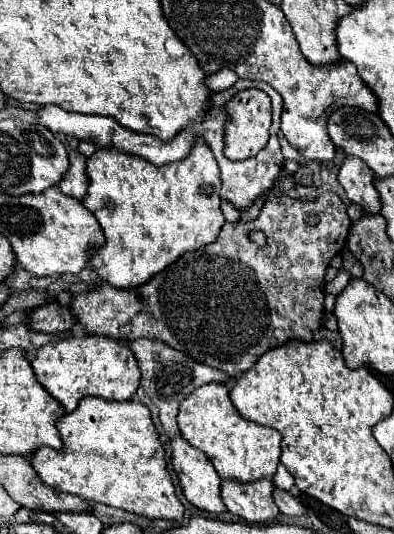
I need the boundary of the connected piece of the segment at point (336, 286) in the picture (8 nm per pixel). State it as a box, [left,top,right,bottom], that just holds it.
[327,268,351,294]

